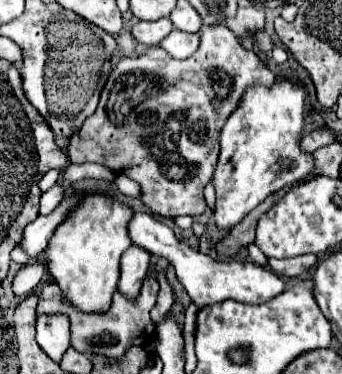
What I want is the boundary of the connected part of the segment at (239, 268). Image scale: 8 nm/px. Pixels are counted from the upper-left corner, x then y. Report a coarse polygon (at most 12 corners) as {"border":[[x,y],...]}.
{"border":[[135,212],[133,244],[167,258],[197,308],[265,304],[281,278],[253,262],[213,260]]}

